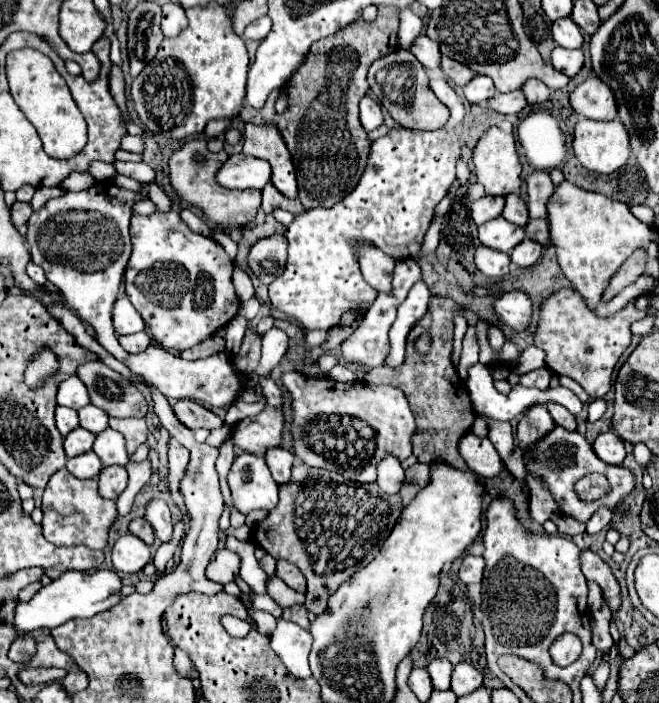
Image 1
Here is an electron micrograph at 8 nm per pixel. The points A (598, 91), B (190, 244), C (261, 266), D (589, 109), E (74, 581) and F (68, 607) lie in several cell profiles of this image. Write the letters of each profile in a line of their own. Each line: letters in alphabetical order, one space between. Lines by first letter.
A D
B
C
E F

